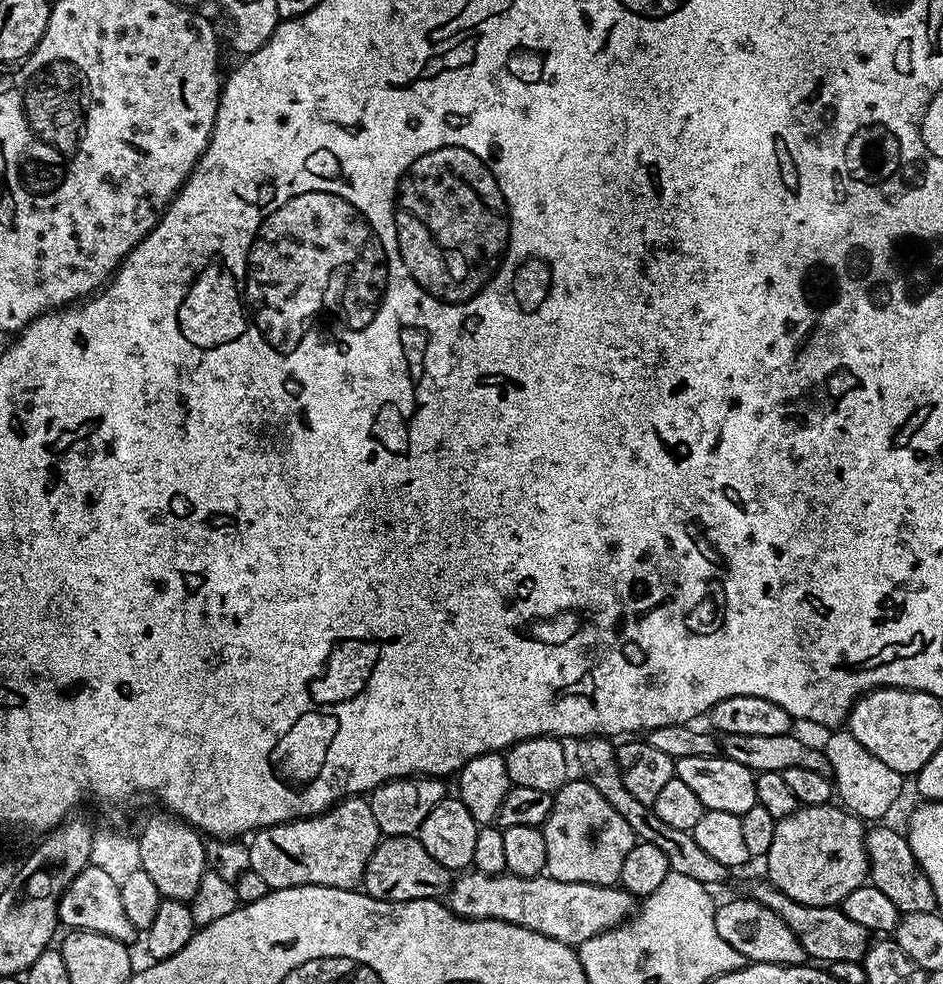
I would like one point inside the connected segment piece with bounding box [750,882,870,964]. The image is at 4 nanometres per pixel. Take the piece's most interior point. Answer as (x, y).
(826, 934)

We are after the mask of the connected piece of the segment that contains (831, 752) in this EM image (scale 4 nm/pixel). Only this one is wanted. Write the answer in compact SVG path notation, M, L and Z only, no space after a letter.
M832 730L827 733L828 741L822 744L822 751L828 759L828 772L834 785L839 803L853 816L864 822L880 822L884 815L896 804L896 799L904 792L905 777L898 770L890 770L882 758L874 758L858 738L847 730Z

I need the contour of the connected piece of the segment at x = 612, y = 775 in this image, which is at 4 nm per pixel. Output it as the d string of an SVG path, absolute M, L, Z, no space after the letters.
M586 736L579 739L577 744L574 760L575 763L577 760L580 766L579 773L583 779L588 780L590 786L594 786L594 790L598 790L598 794L602 794L602 798L606 798L606 802L610 802L614 810L618 810L618 814L622 814L622 818L630 825L630 830L634 830L637 841L655 846L662 850L662 854L666 854L666 862L671 871L686 874L686 878L694 878L694 882L702 882L705 886L720 884L730 876L729 868L722 866L722 862L710 858L710 854L706 854L706 850L702 850L702 846L694 842L691 832L674 830L674 826L669 826L662 822L662 818L658 818L651 806L638 802L638 798L634 798L630 790L626 790L626 782L622 778L616 757L617 745L609 737Z

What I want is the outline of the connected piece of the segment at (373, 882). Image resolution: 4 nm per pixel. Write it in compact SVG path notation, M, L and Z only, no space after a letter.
M390 836L381 839L366 862L363 891L379 900L435 900L452 887L453 873L442 862L430 858L426 846L416 836Z

